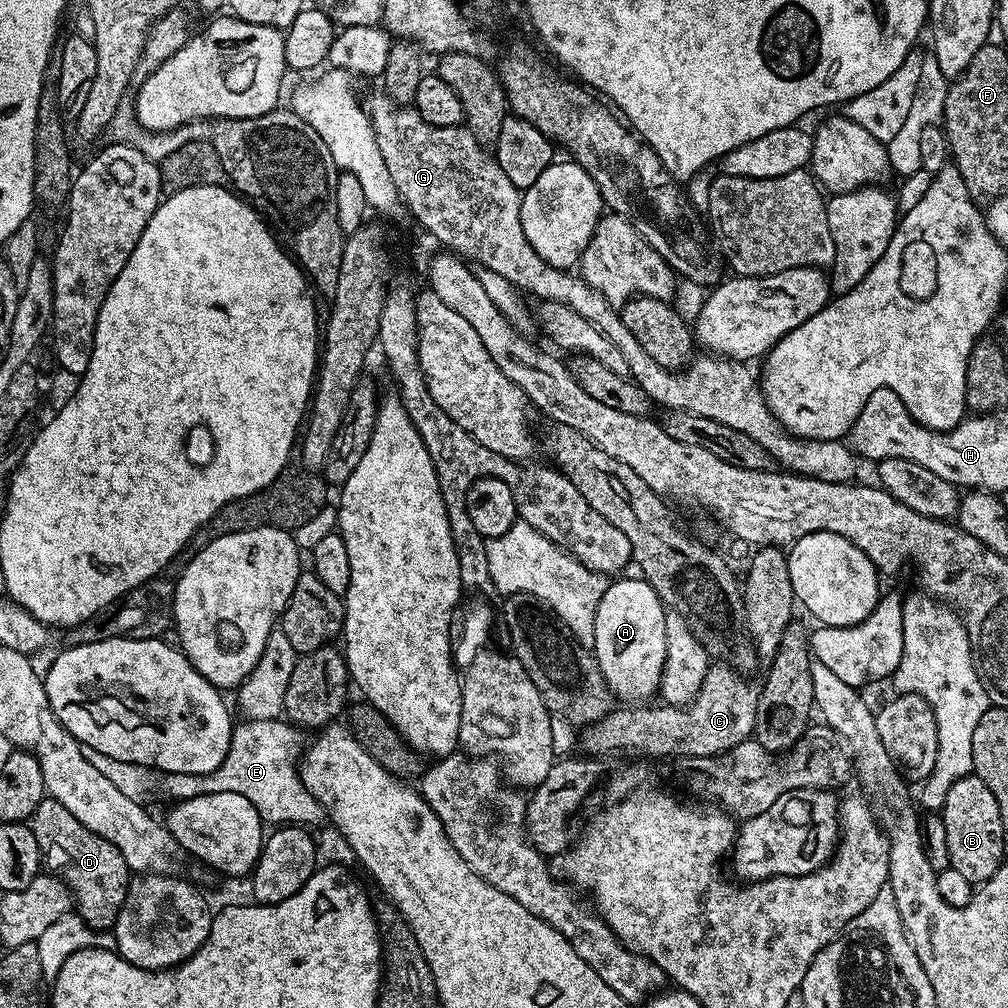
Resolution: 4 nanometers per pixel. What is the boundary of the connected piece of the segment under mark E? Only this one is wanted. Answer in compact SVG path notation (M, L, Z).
M280 718L268 721L244 720L237 723L232 729L230 750L222 766L201 776L158 772L141 764L118 762L97 752L92 752L90 759L103 776L110 778L110 782L114 782L114 786L118 786L122 794L126 794L126 798L145 806L151 805L150 802L154 799L179 802L215 792L233 792L242 794L242 798L250 798L261 820L269 825L313 826L320 819L323 821L326 813L324 807L300 781L298 761L302 756L302 744L300 748L300 740L295 731L297 729L291 723Z

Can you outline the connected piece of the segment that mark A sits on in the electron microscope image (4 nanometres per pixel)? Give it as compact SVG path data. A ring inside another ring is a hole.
M643 578L636 580L616 580L605 587L600 594L598 610L594 618L594 630L590 637L591 647L604 675L611 695L620 702L648 702L660 690L660 675L666 662L666 615L665 605L659 596ZM630 672L636 672L636 684L628 680Z

